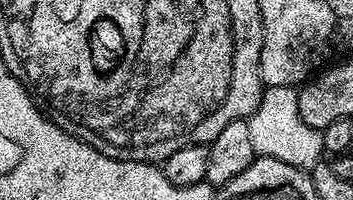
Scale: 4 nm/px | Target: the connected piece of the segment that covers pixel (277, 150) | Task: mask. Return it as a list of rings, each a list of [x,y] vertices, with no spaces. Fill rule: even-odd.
[[[267,87],[258,110],[249,117],[250,142],[259,156],[278,158],[295,168],[310,170],[324,156],[324,135],[319,128],[306,126],[298,111],[298,90],[295,87]]]

